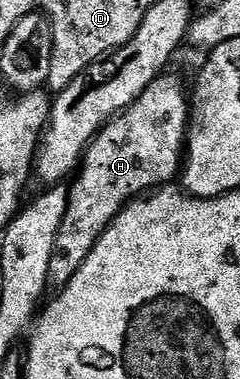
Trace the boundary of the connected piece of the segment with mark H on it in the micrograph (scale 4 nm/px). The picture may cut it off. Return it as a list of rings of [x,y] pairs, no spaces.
[[[169,76],[155,78],[147,91],[143,91],[131,107],[108,121],[97,132],[97,138],[85,148],[79,172],[69,185],[66,215],[52,248],[49,285],[54,290],[64,289],[75,271],[83,267],[102,233],[130,201],[178,180],[187,148],[191,101],[180,79]]]

